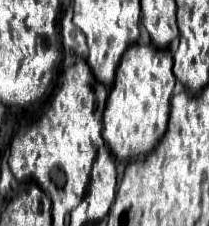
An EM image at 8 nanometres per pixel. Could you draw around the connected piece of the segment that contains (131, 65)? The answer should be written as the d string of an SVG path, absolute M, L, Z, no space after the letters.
M152 43L130 45L116 69L116 79L110 89L104 109L104 139L116 159L128 163L134 157L142 157L152 151L162 139L170 113L170 99L176 77L172 73L170 49L158 49Z

